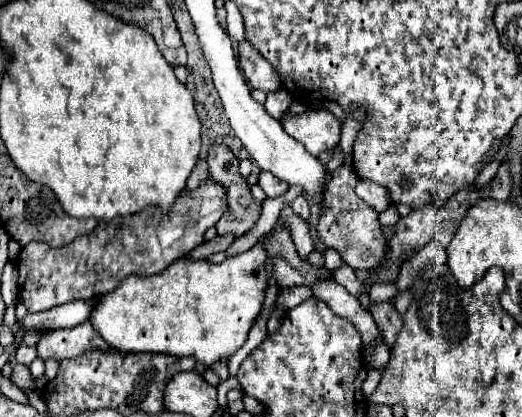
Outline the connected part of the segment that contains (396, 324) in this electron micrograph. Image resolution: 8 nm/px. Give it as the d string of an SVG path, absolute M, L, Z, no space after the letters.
M385 301L381 305L373 307L373 319L379 325L379 329L383 331L383 341L389 349L393 349L395 345L395 337L397 333L403 329L403 315L397 313L397 309L393 307L391 301Z

